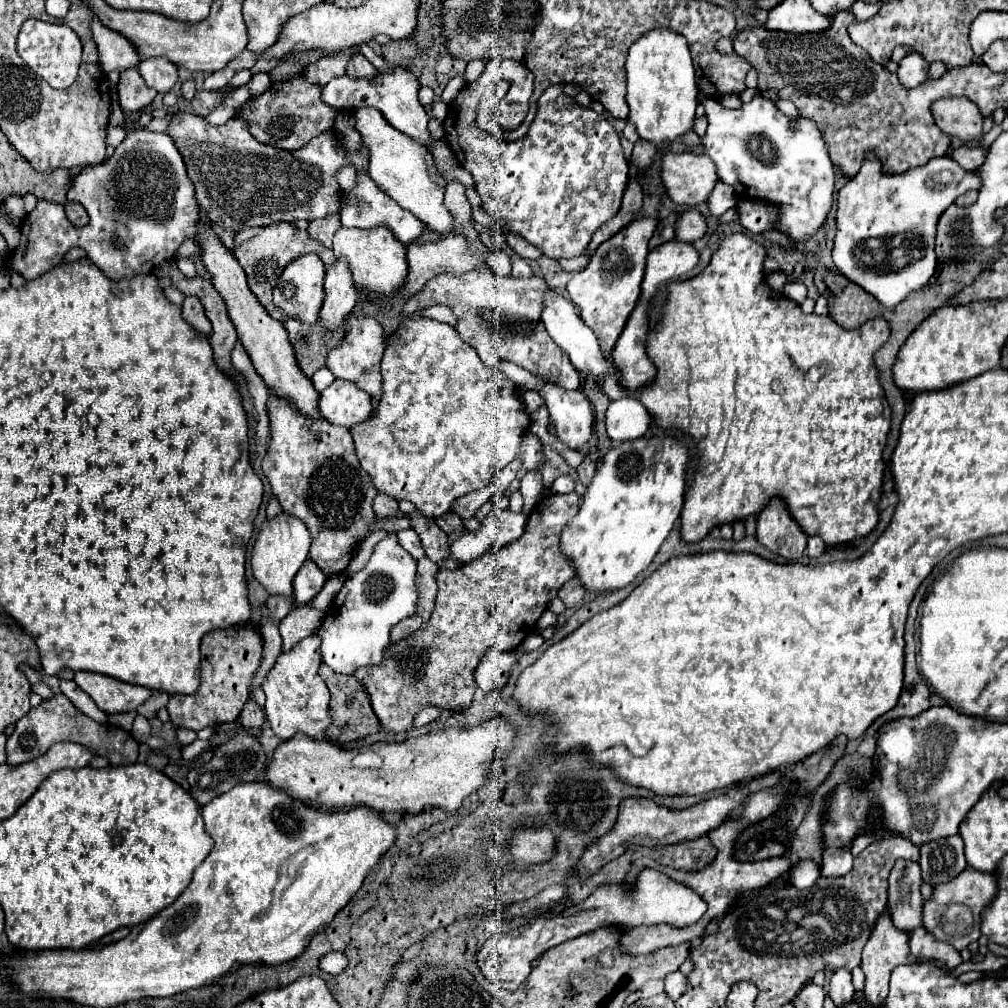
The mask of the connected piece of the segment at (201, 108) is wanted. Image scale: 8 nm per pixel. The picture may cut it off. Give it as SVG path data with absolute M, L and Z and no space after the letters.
M198 91L190 101L196 115L206 117L220 103L220 91Z

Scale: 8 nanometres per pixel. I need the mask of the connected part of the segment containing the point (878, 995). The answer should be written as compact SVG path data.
M882 913L872 929L872 935L862 951L862 969L866 973L866 985L864 985L864 993L866 993L866 1001L880 1007L882 1001L886 999L888 995L888 983L890 983L890 973L894 967L898 965L906 965L906 963L914 963L916 959L910 955L910 949L908 949L908 933L898 929L894 923L892 923L892 917L890 913Z

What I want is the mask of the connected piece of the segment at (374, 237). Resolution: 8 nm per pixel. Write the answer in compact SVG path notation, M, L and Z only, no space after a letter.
M340 227L334 235L334 255L340 257L354 275L354 283L366 297L392 297L406 279L408 263L406 263L406 247L398 243L394 233L384 227L372 229L346 229Z

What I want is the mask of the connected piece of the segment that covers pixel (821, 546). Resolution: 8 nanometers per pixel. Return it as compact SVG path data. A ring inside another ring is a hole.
M810 537L808 539L808 555L810 557L820 557L826 551L826 543L820 537Z

